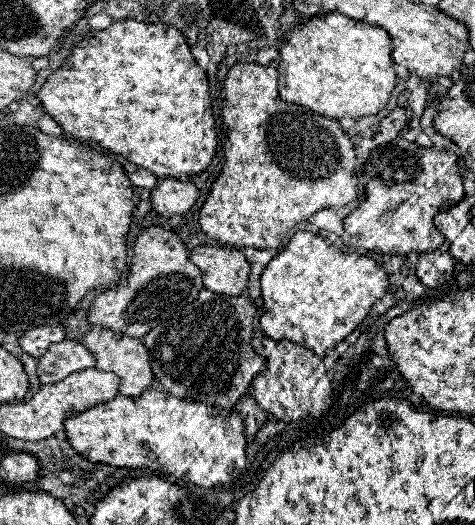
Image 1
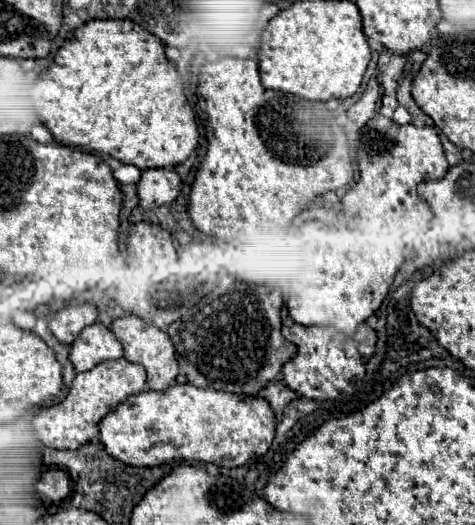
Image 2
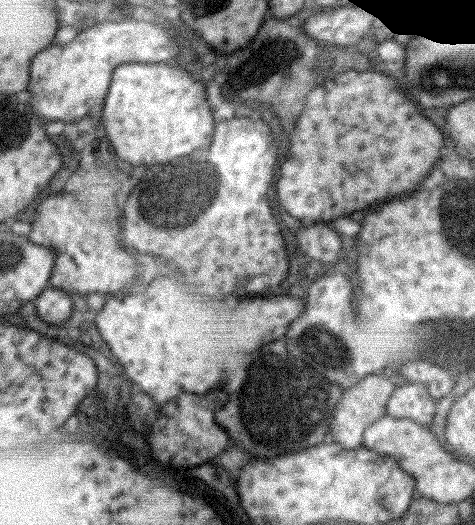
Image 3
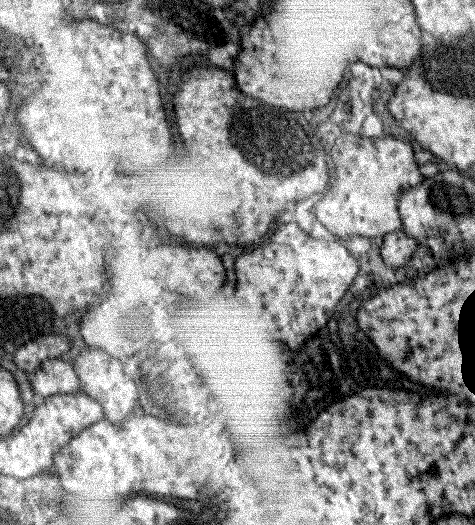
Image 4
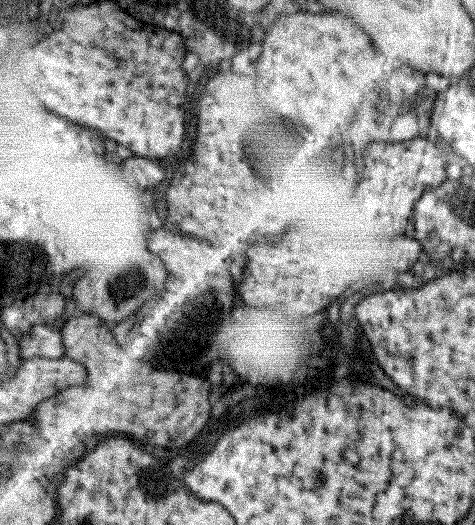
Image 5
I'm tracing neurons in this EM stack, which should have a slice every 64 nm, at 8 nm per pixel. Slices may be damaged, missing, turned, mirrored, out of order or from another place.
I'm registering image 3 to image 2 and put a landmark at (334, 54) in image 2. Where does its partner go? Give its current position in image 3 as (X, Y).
(140, 117)

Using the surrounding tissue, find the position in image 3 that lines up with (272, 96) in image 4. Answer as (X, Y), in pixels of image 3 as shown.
(172, 150)

